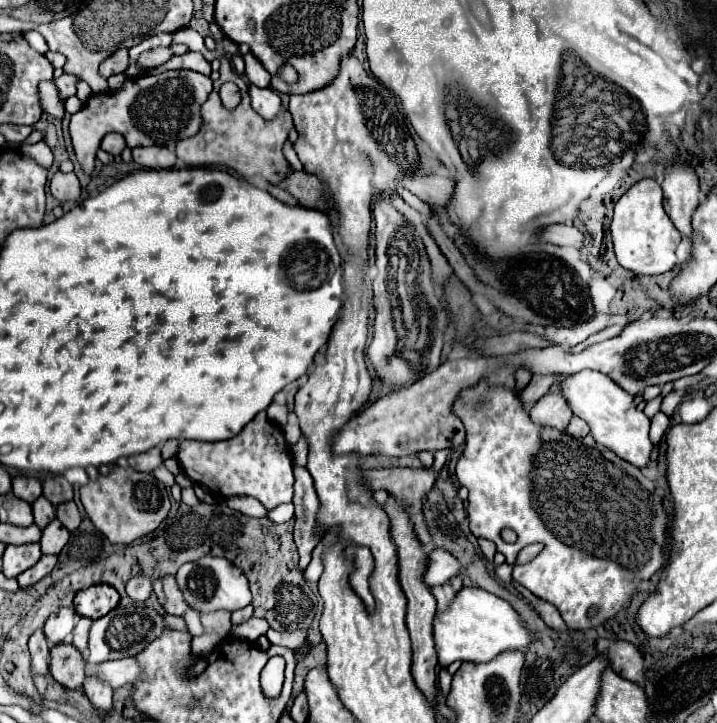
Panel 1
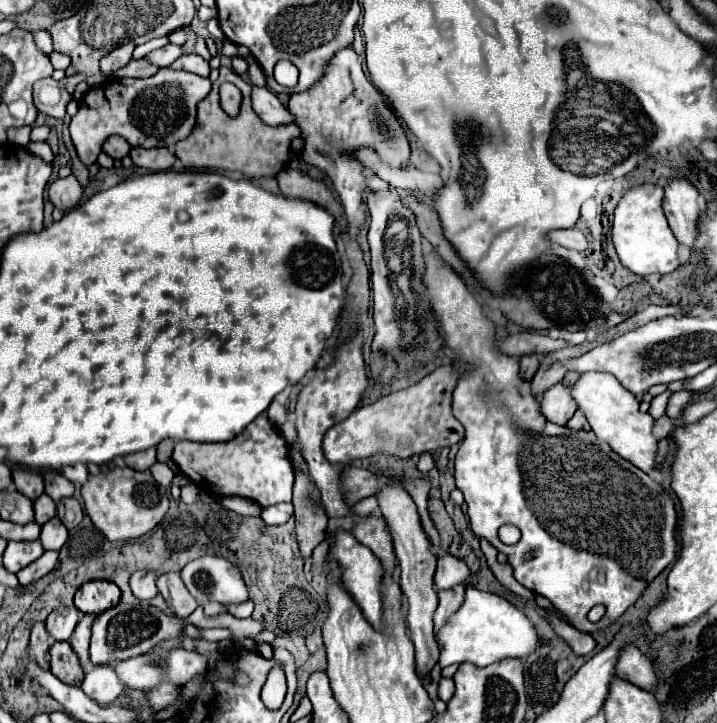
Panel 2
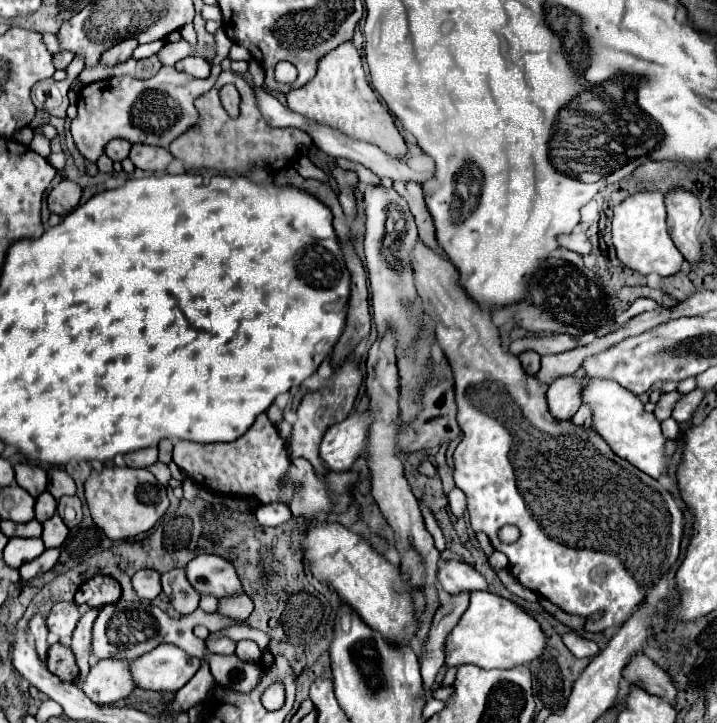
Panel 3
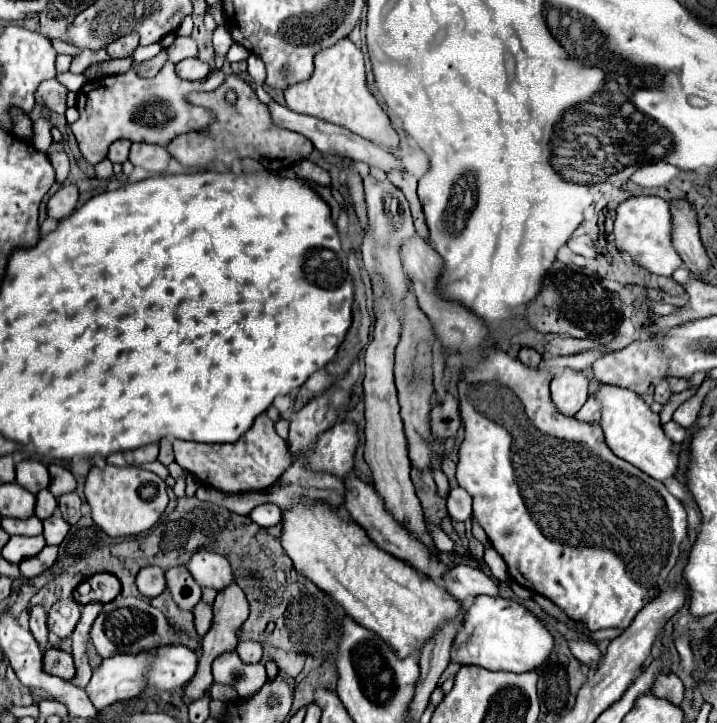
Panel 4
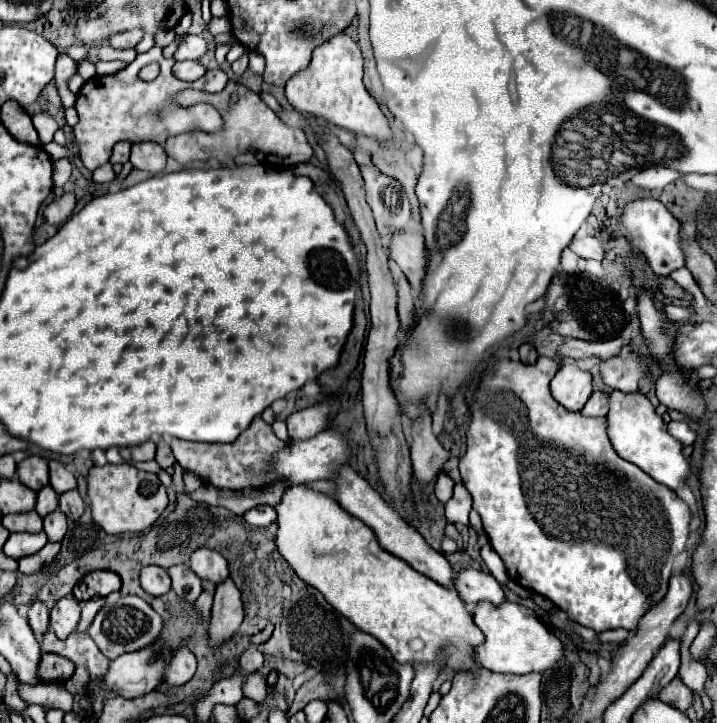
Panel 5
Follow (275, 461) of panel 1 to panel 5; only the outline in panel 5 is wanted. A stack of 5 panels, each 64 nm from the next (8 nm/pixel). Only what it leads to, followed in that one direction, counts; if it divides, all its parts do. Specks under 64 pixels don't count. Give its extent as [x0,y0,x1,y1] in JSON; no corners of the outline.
[170,416,286,490]

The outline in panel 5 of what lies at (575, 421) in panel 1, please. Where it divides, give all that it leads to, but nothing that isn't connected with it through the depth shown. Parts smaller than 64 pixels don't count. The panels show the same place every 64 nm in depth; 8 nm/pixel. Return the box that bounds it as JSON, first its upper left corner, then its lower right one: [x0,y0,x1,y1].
[580,392,608,418]

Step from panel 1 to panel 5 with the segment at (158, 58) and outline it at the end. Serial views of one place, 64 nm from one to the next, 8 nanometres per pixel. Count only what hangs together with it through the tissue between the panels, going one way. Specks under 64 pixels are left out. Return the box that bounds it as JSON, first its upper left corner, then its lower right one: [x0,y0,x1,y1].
[174,36,206,60]

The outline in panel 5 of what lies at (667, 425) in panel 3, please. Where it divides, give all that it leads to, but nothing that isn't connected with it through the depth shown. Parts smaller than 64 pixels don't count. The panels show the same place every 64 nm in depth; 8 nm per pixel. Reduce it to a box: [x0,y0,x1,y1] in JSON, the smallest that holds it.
[668,422,696,446]

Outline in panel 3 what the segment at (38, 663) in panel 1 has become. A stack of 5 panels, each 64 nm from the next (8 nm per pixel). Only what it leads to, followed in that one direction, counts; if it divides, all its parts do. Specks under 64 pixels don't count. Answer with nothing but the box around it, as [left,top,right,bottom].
[30,614,48,662]

